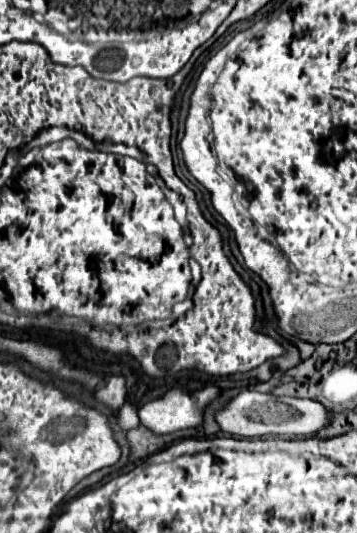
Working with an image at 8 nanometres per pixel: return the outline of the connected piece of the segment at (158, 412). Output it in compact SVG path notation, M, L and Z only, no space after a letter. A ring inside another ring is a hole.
M205 386L189 394L183 388L171 388L163 396L138 409L141 422L155 434L169 434L183 428L195 428L203 420L203 408L219 394L219 388Z

